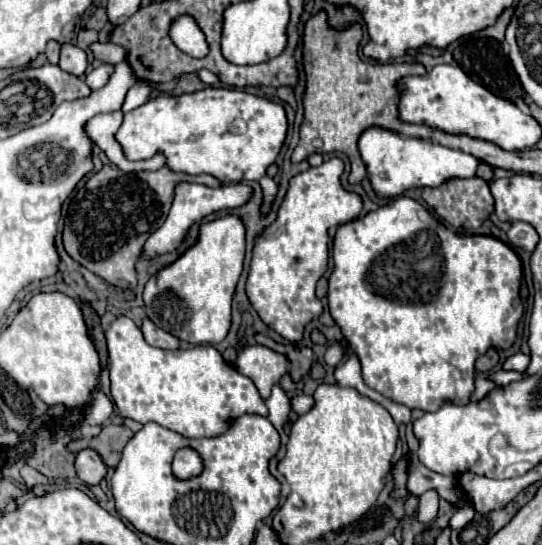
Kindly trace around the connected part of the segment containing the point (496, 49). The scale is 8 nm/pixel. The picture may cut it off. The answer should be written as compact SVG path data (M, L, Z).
M497 22L495 26L483 30L483 32L477 32L477 34L471 34L467 38L461 38L459 42L455 42L455 48L453 48L453 58L455 62L463 68L463 72L479 82L481 86L485 86L487 90L491 90L493 94L501 96L501 98L523 98L523 88L505 56L505 32L503 32L503 26Z

